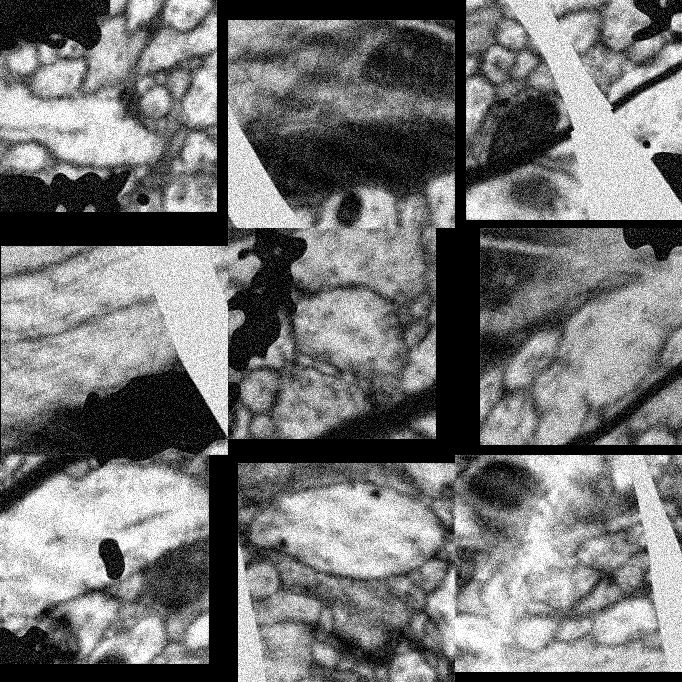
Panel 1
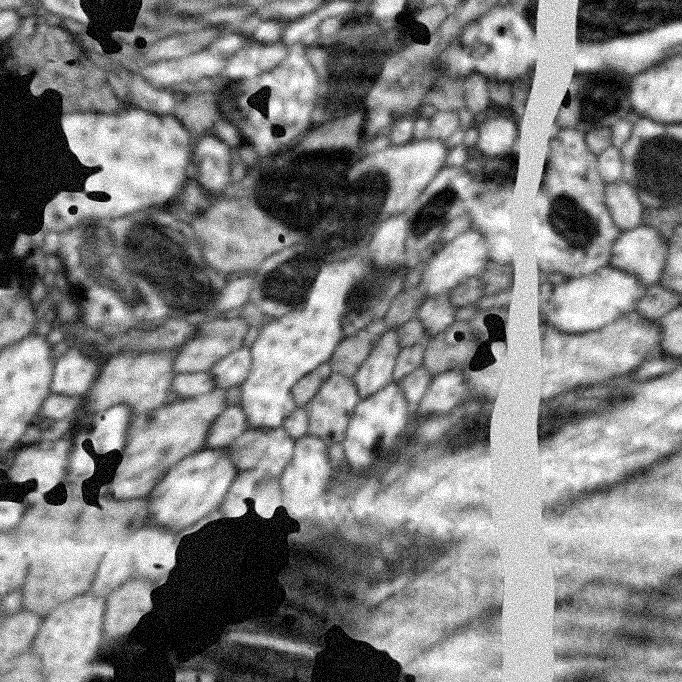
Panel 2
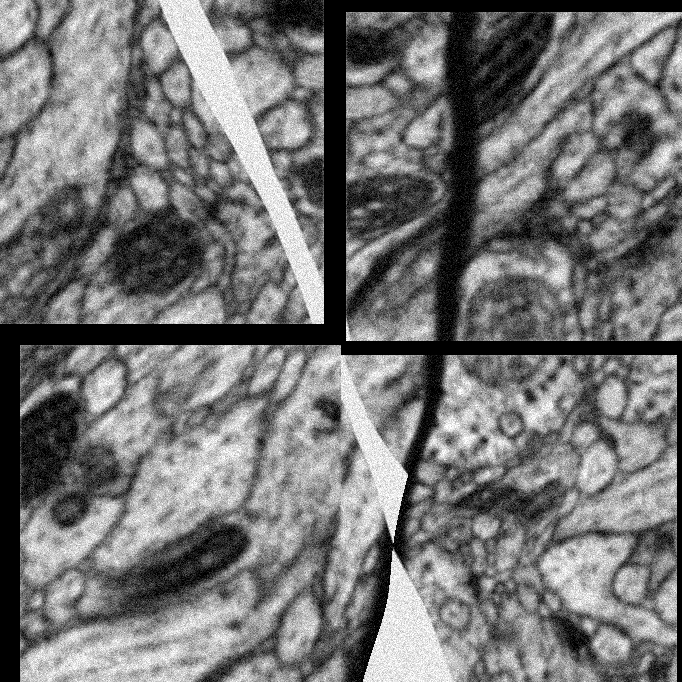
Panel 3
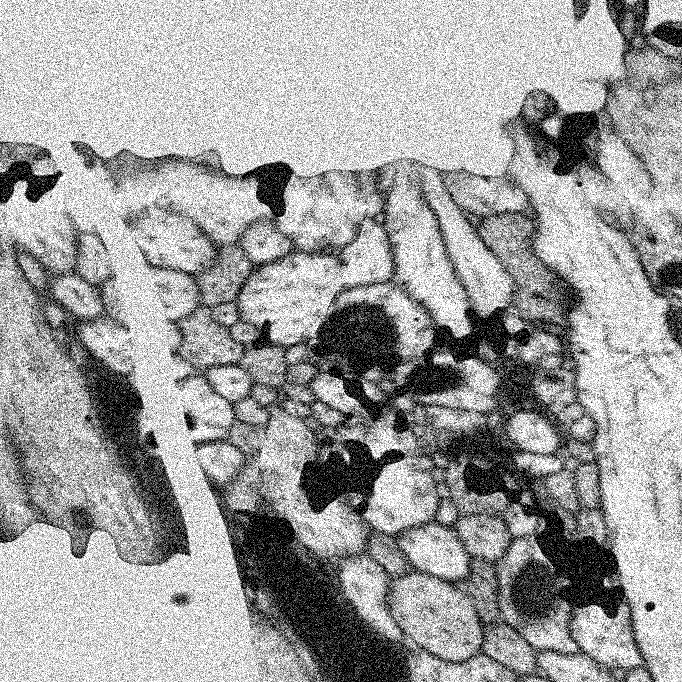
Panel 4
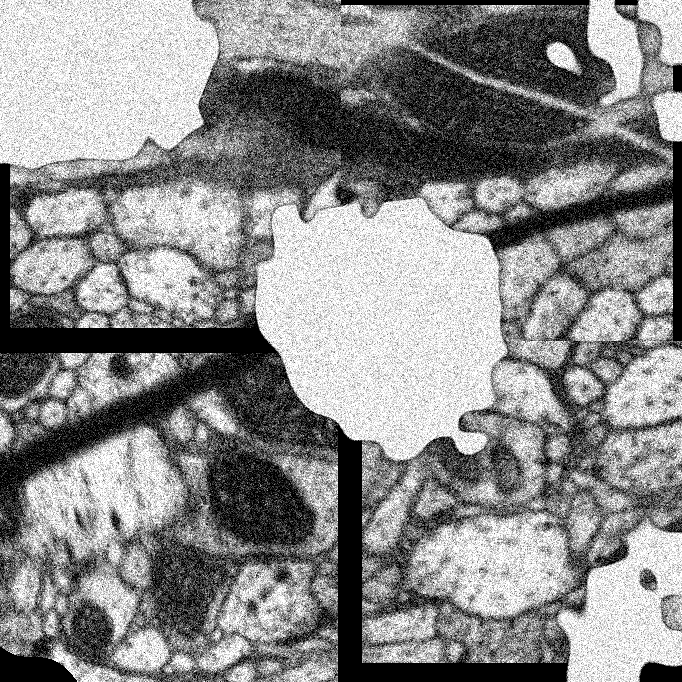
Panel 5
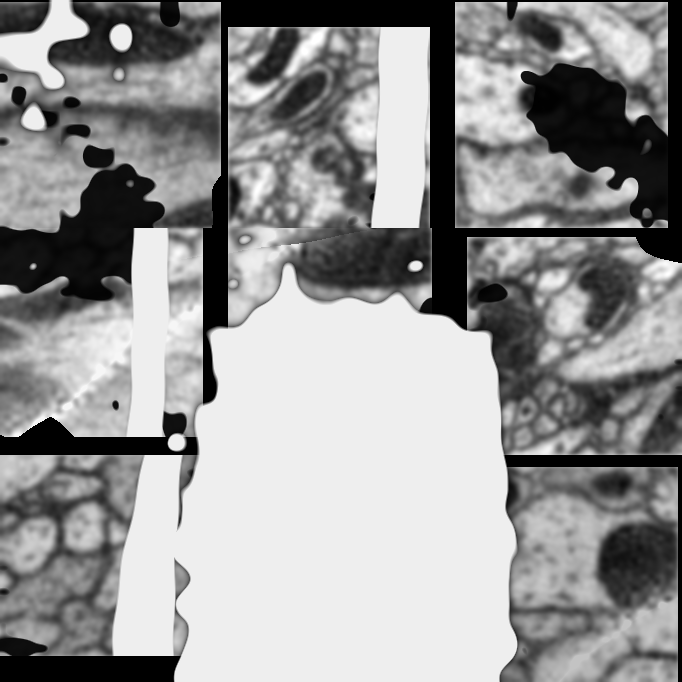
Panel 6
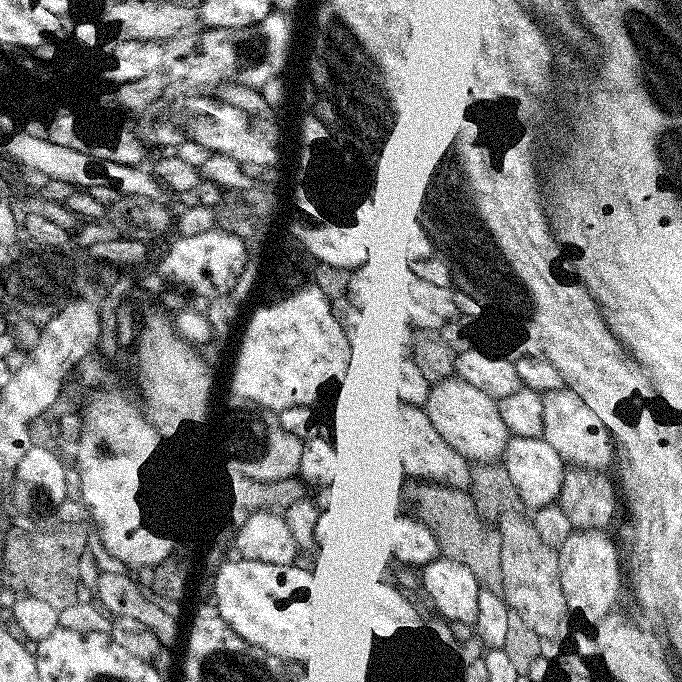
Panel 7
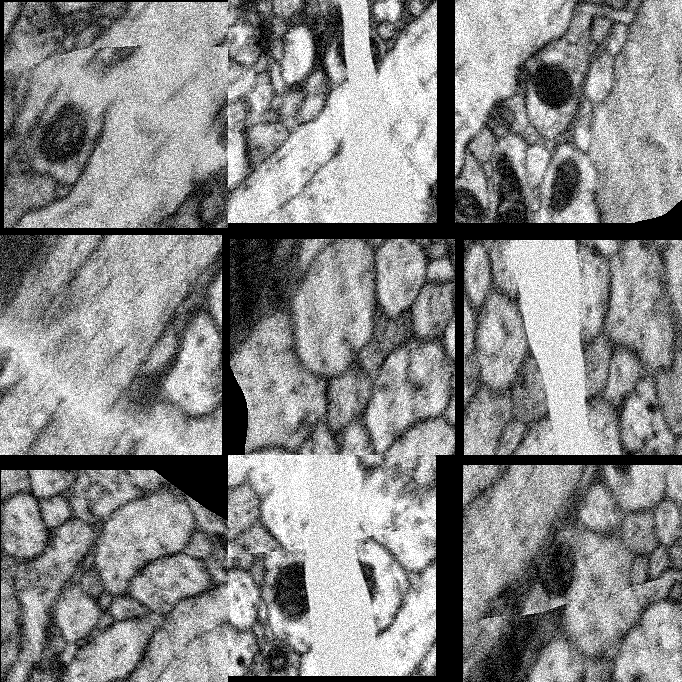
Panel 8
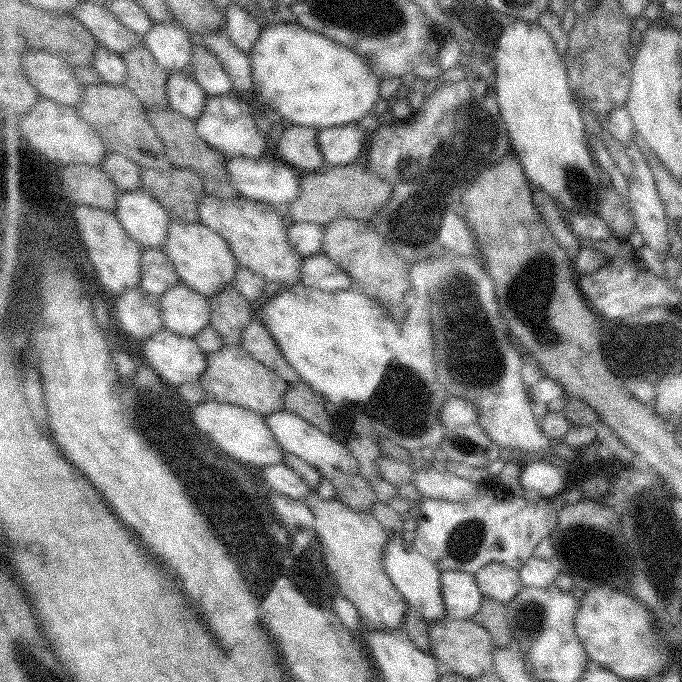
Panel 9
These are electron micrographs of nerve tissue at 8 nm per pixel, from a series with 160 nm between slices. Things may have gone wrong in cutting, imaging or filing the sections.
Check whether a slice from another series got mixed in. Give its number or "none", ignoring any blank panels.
3

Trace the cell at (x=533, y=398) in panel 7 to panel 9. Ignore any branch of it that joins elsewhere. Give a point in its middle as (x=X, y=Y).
(x=158, y=275)

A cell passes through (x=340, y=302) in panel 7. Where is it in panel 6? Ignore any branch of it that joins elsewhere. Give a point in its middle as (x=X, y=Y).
(x=532, y=626)

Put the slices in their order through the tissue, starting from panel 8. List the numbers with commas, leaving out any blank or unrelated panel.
8, 4, 1, 5, 2, 9, 6, 7

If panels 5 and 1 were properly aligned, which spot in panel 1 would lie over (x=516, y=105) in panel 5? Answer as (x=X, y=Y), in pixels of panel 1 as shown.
(x=540, y=266)

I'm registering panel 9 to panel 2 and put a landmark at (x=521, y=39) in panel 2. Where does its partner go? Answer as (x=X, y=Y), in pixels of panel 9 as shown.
(x=618, y=482)

